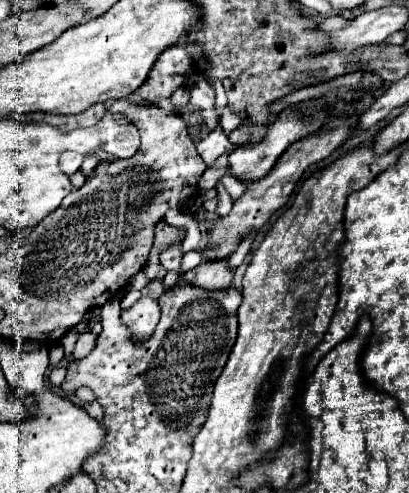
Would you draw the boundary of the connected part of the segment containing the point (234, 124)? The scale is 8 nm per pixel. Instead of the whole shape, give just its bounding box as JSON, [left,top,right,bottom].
[220,106,241,134]

